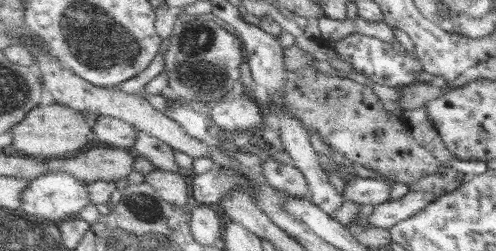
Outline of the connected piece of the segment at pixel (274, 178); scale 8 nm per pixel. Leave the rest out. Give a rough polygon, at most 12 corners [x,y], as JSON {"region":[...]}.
{"region":[[265,157],[260,169],[285,196],[310,197],[292,163]]}

